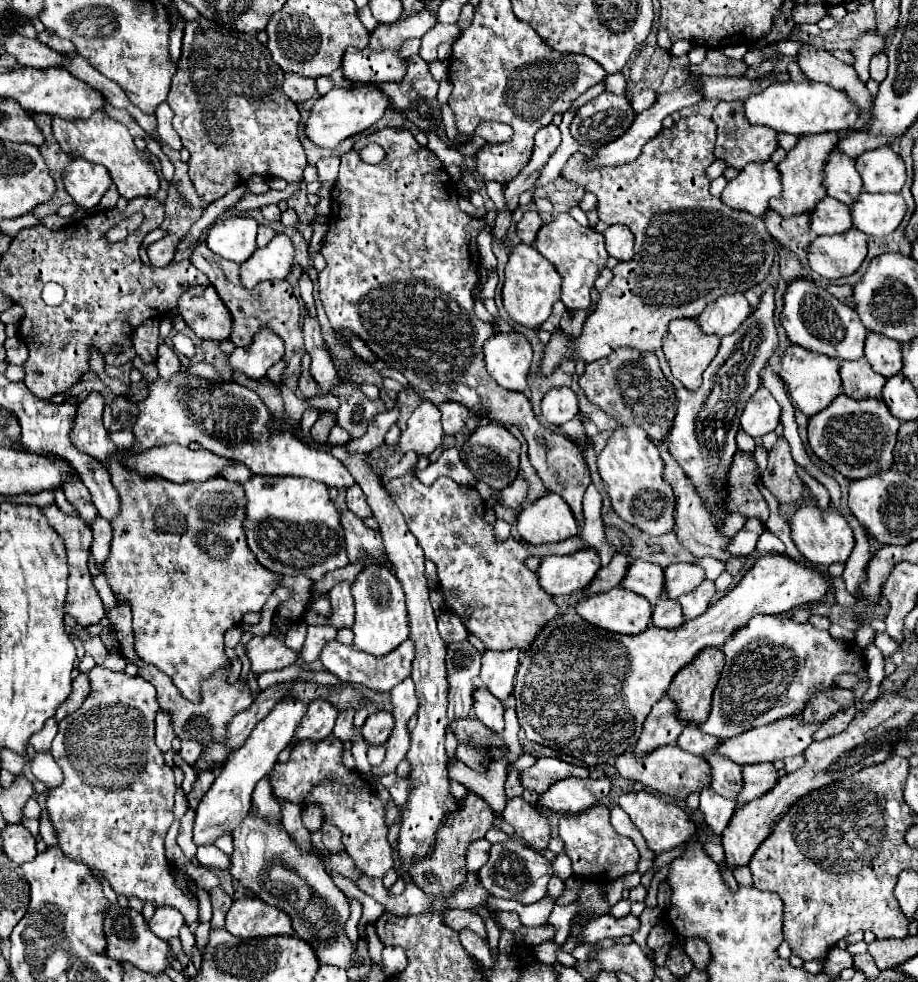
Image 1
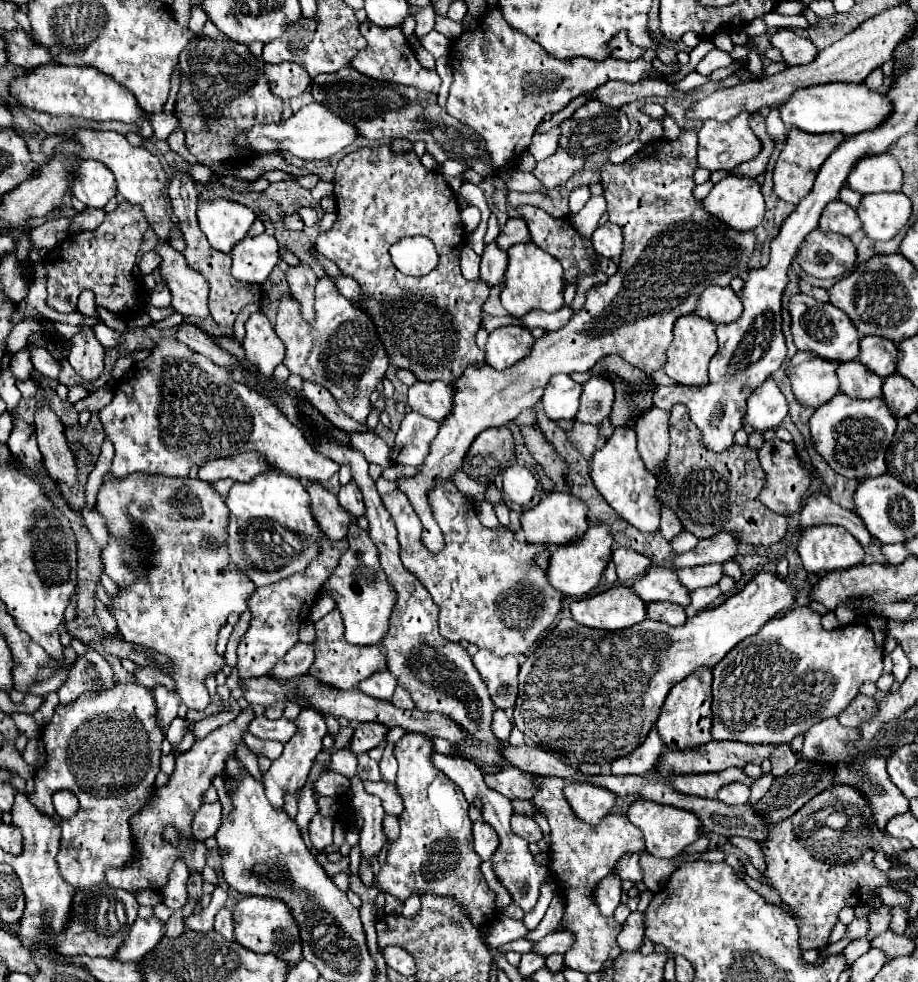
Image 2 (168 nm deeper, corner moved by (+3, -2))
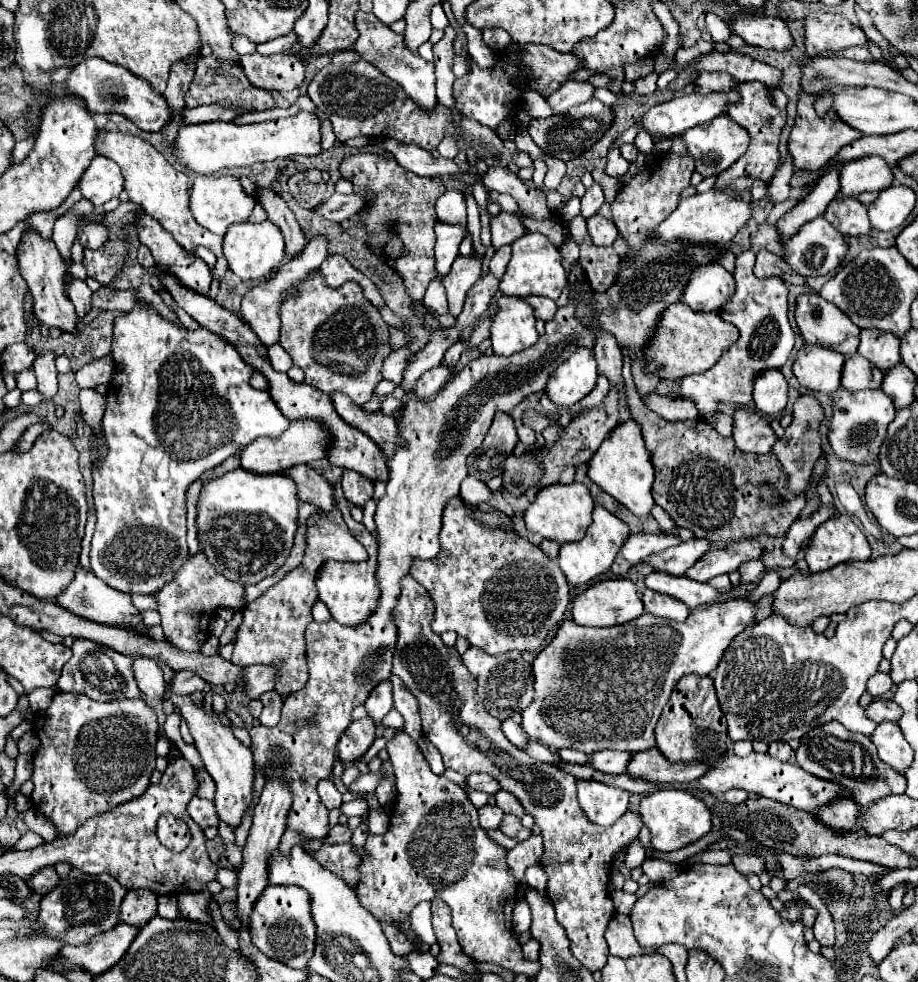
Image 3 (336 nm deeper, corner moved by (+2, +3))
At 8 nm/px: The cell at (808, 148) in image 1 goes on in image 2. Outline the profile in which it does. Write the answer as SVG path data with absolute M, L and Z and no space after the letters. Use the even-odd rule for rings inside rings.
M790 130L784 150L774 168L774 192L778 198L798 204L806 194L810 194L816 174L826 158L840 146L844 140L842 134L802 134L802 130Z

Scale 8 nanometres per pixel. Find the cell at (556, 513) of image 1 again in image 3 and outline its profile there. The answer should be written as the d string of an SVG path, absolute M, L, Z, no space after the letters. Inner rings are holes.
M569 483L569 485L549 485L539 489L535 501L525 511L523 519L531 533L537 533L545 539L557 541L557 543L575 543L583 539L587 527L591 525L591 511L593 511L593 497L589 489L583 483Z

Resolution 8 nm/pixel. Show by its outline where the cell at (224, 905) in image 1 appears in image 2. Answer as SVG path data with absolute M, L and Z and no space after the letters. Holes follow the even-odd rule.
M222 908L218 914L216 914L216 922L214 922L214 930L218 934L222 934L228 942L234 942L234 920L232 920L232 912Z

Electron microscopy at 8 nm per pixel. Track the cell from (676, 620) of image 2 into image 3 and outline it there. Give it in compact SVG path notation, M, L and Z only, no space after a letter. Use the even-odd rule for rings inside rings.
M645 589L643 593L643 605L647 613L673 619L673 621L685 621L689 617L689 609L675 597L667 597L663 593L655 593Z

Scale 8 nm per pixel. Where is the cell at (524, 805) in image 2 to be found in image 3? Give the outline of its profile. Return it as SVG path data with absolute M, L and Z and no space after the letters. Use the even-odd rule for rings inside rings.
M499 791L497 795L497 805L505 811L505 813L513 813L513 815L517 815L517 817L523 817L525 815L525 809L517 799L515 799L515 795L511 795L511 793L507 793L507 791Z

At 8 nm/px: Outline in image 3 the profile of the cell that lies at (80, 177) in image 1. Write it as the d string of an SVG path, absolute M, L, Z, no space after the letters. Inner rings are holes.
M97 155L91 161L89 169L83 173L79 189L83 197L99 209L105 201L119 197L119 193L123 191L123 175L119 165L107 157Z

